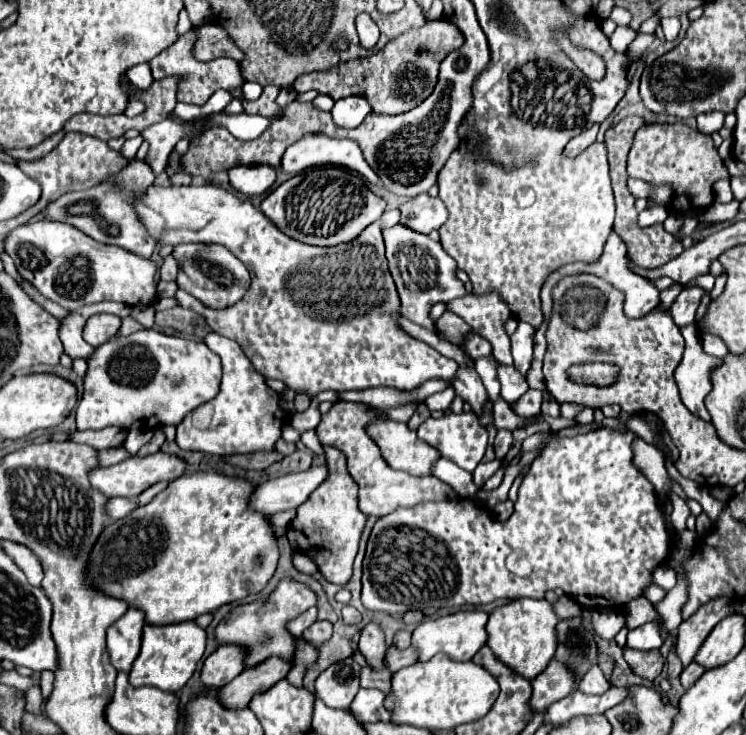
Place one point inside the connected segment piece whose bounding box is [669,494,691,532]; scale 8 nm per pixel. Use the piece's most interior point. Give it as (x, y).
(680, 511)

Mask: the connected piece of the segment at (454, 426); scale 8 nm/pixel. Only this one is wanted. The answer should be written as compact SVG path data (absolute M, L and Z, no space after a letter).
M461 412L461 414L445 414L443 418L427 418L419 428L417 428L417 438L431 444L441 452L443 458L453 460L459 468L473 472L475 466L481 462L485 448L487 448L487 430L481 426L479 418L471 412Z

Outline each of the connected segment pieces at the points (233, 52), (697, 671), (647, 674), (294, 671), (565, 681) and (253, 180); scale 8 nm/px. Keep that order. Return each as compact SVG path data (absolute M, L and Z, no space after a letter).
M203 24L197 28L197 40L193 46L193 58L197 60L213 60L219 56L229 56L233 60L241 60L241 50L227 38L227 32L213 24Z
M689 664L689 666L687 666L683 672L681 672L681 676L679 676L681 686L683 686L683 688L691 688L691 686L695 684L695 680L697 680L701 674L703 674L703 666Z
M623 648L625 650L625 660L629 662L631 670L647 680L655 680L661 670L663 670L663 656L659 650L633 650L633 648Z
M303 638L297 640L297 652L295 652L295 658L293 658L293 666L287 674L287 680L293 684L293 686L303 686L303 676L307 672L307 668L311 668L319 658L319 652L307 644Z
M551 660L549 666L531 682L531 686L533 686L533 694L529 706L533 712L543 712L571 692L573 678L567 666Z
M235 166L229 170L229 182L245 196L259 196L273 186L275 170L271 166Z

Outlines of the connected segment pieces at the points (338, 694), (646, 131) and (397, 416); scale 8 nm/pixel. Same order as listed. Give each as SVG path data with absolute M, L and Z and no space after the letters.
M345 658L319 674L319 690L315 682L315 696L329 708L349 708L359 690L361 666L353 658Z
M653 122L641 126L629 150L627 174L631 178L645 180L651 186L669 186L671 198L663 206L669 212L693 218L697 218L713 202L713 184L729 176L711 136L679 122Z
M415 404L401 406L401 408L391 408L391 410L387 412L387 416L389 416L391 420L403 420L403 422L407 422L407 418L411 418L413 410L415 410Z

